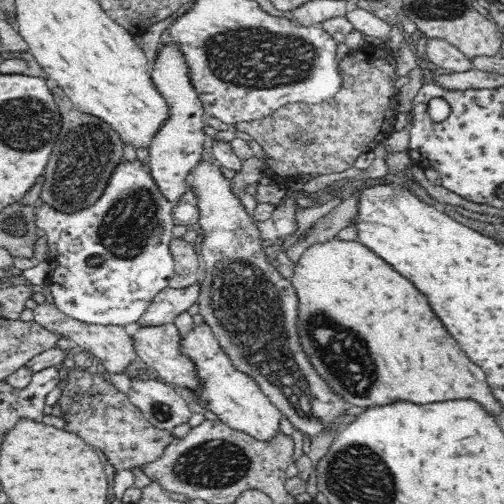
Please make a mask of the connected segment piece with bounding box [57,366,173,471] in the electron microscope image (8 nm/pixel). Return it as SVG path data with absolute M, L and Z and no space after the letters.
M76 366L68 369L68 378L63 382L66 386L57 402L68 420L65 431L80 435L86 444L102 450L117 471L142 468L143 464L159 459L173 439L170 430L156 428L148 422L127 394L113 386L107 374L91 374Z

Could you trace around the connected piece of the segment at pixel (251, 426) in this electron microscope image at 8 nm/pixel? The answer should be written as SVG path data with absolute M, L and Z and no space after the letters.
M205 322L194 325L190 332L181 336L180 352L195 364L200 386L192 390L192 400L198 406L216 414L217 418L230 428L256 439L269 441L277 435L282 415L280 409L268 399L249 374L234 367L234 363L230 362L230 357L216 339L214 331Z

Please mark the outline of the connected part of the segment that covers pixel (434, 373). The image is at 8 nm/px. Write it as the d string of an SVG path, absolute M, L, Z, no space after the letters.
M334 237L326 244L316 244L304 252L296 262L292 285L298 294L298 328L300 344L308 352L308 360L318 370L322 380L344 396L354 410L361 406L378 407L397 400L416 404L432 404L444 400L472 398L480 402L490 414L500 414L502 406L492 396L484 372L468 360L456 340L450 338L444 324L432 312L422 292L414 288L402 274L394 272L390 264L380 259L360 241L340 240Z

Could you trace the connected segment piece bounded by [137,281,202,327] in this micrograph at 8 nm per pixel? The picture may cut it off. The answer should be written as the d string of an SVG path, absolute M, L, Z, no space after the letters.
M197 281L188 288L164 288L152 300L146 313L137 321L138 324L149 327L173 323L176 317L196 304L201 284Z

